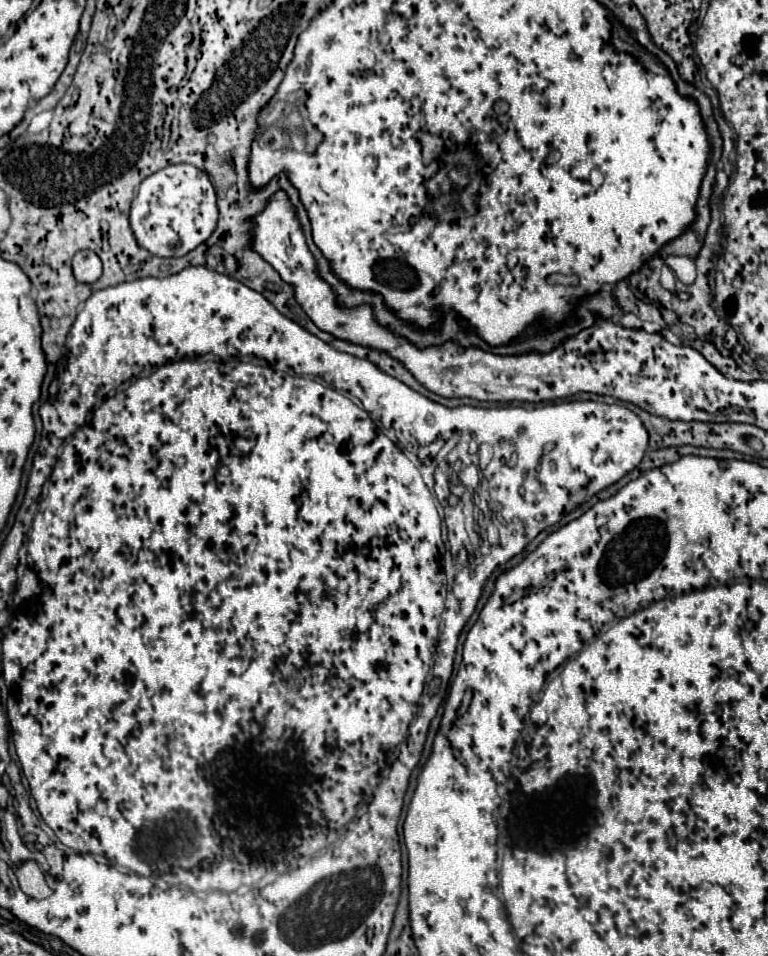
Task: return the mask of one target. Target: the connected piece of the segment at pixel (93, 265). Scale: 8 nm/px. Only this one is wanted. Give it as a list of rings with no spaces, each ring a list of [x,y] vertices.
[[[79,251],[73,257],[73,275],[79,283],[95,283],[103,273],[101,259],[93,251]]]

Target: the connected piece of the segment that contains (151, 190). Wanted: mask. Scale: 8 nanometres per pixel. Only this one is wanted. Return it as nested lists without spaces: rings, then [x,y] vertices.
[[[189,163],[169,165],[141,181],[137,197],[131,203],[131,229],[139,247],[157,257],[181,257],[205,243],[217,223],[215,189],[209,175]]]

